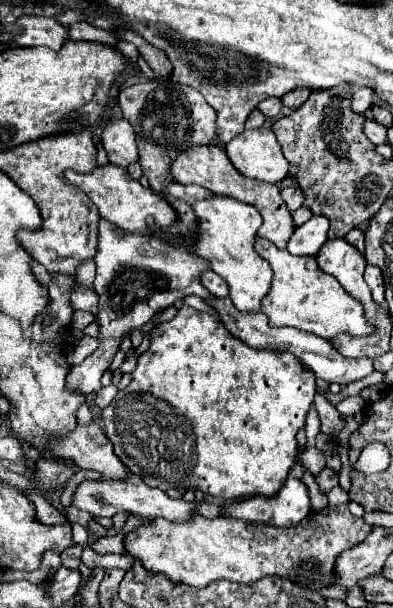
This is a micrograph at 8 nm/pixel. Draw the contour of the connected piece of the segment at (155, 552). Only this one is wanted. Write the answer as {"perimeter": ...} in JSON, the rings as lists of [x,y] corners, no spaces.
{"perimeter":[[[328,505],[310,513],[292,529],[252,525],[234,517],[208,519],[202,515],[184,525],[150,521],[128,533],[124,547],[132,557],[138,557],[148,571],[164,573],[168,579],[190,587],[206,587],[218,579],[250,585],[266,575],[278,575],[304,589],[322,589],[320,579],[326,579],[328,585],[336,583],[336,557],[360,545],[370,529],[372,527],[366,525],[364,519],[348,511],[348,505]]]}

